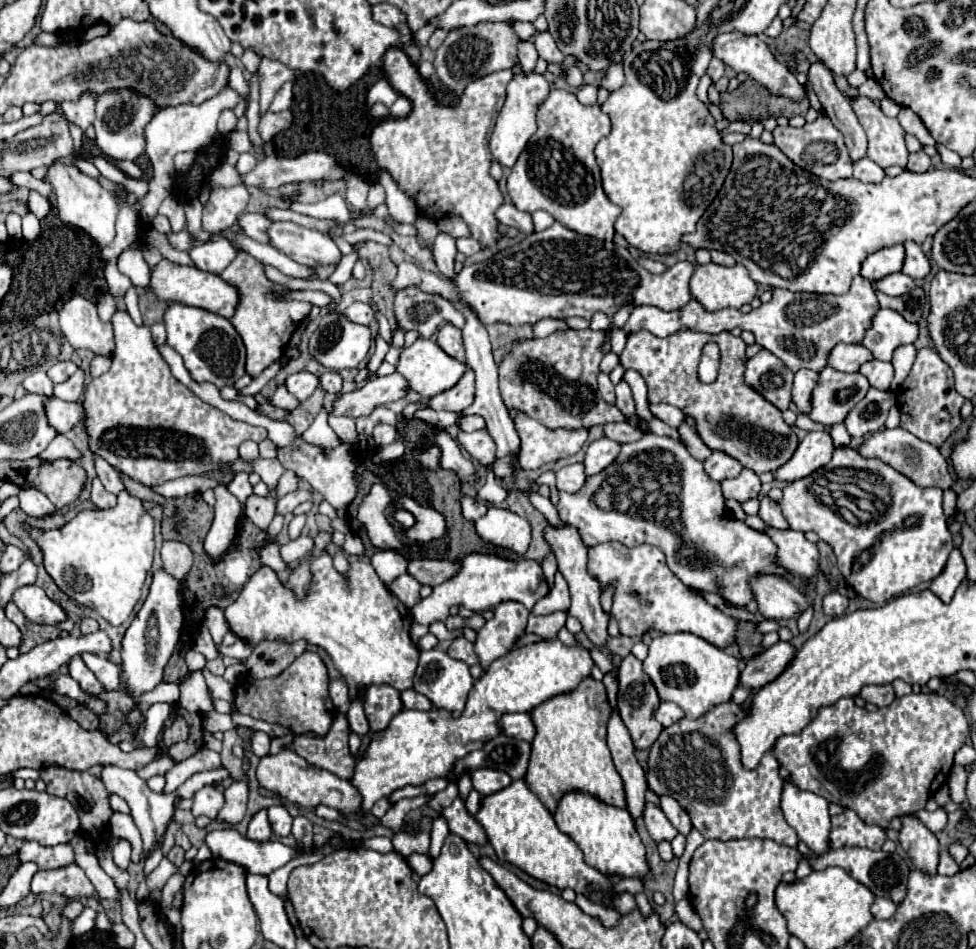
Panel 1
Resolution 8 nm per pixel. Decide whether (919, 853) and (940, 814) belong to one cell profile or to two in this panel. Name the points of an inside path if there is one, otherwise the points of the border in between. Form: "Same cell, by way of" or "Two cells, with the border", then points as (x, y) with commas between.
Two cells, with the border (915, 814), (932, 833), (939, 835)

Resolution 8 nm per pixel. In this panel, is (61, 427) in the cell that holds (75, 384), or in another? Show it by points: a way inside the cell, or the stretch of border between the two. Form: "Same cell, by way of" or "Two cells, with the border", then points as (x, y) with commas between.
Two cells, with the border (52, 395), (54, 397), (57, 397), (58, 399), (63, 399), (64, 401), (69, 402), (78, 402), (79, 400), (82, 400)

